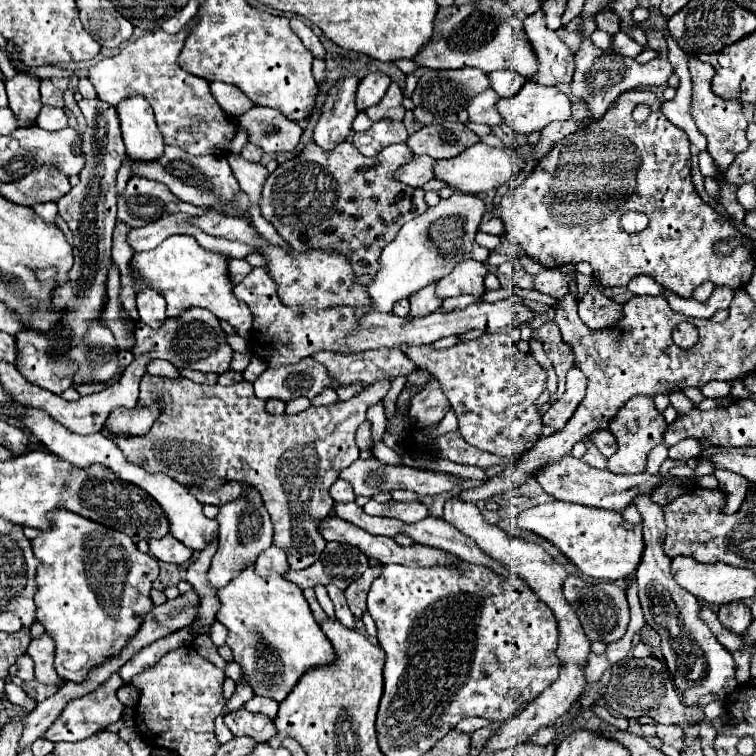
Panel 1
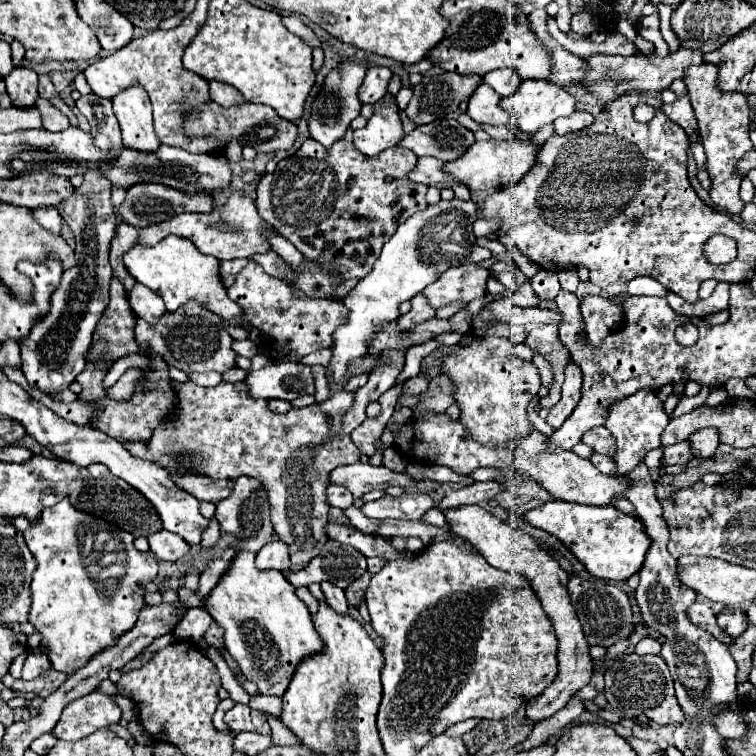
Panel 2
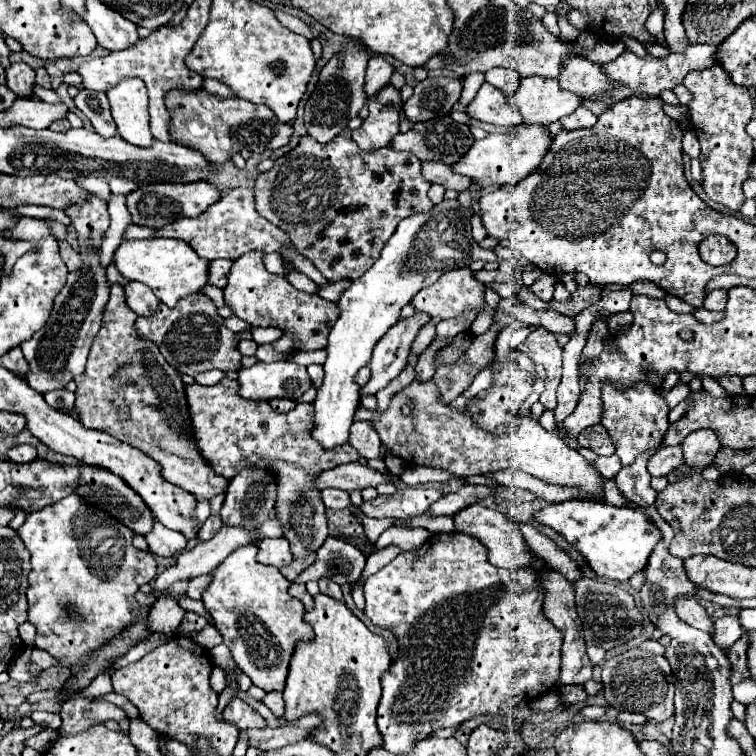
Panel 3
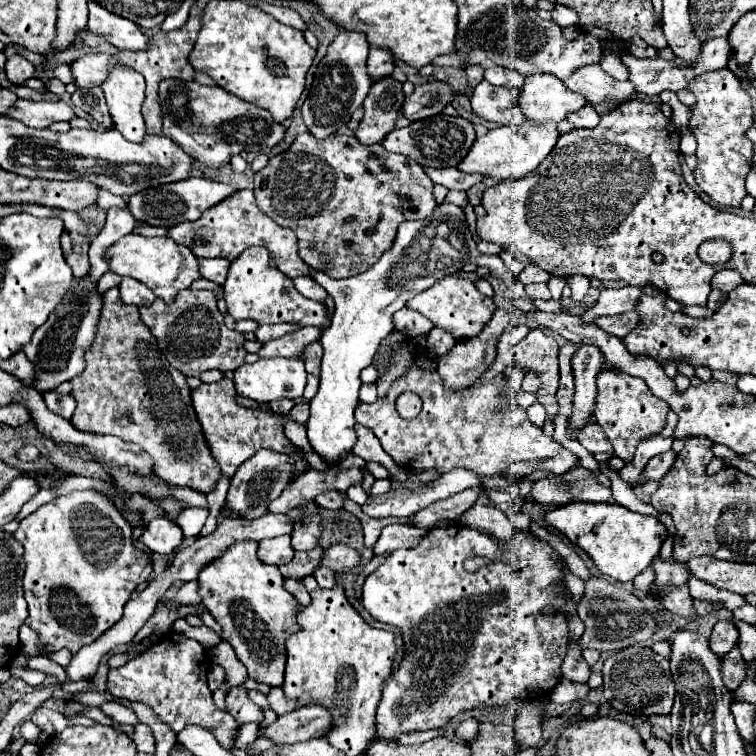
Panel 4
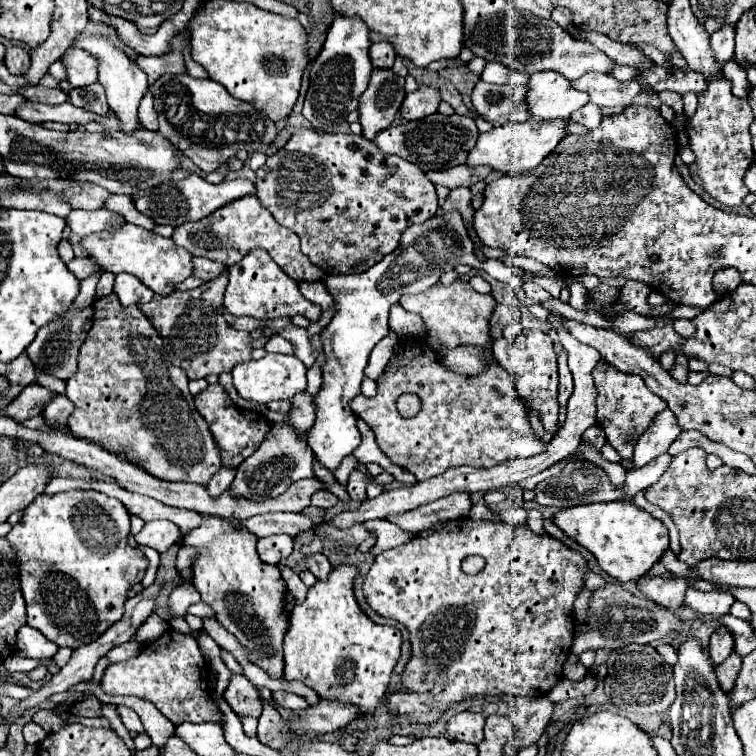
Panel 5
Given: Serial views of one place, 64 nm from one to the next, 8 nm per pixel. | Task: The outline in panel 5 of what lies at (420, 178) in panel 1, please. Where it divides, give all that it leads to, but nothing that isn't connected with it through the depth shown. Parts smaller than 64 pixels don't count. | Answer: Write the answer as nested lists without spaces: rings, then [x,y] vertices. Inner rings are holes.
[[[460,166],[460,168],[448,168],[448,170],[436,170],[436,172],[428,172],[428,180],[432,184],[440,184],[446,188],[458,188],[458,186],[472,186],[478,180],[484,180],[488,174],[492,172],[492,168],[488,166]]]

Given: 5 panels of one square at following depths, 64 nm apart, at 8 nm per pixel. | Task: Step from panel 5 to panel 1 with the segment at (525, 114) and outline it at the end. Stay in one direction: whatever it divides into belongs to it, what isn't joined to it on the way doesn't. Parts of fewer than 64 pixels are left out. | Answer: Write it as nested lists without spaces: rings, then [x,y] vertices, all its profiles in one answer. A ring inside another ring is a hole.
[[[492,88],[484,90],[484,94],[480,92],[468,104],[468,118],[472,122],[488,124],[488,126],[504,124],[504,118],[500,116],[500,112],[496,112],[496,102],[498,102],[498,96],[496,92],[492,92]]]

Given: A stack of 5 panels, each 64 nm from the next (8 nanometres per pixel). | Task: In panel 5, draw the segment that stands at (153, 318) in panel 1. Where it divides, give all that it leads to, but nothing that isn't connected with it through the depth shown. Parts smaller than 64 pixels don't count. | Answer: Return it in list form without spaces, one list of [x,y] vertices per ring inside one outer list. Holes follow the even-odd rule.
[[[118,274],[116,282],[114,282],[114,294],[120,298],[122,306],[130,306],[130,304],[138,304],[152,300],[154,292],[144,286],[136,276],[132,274]]]

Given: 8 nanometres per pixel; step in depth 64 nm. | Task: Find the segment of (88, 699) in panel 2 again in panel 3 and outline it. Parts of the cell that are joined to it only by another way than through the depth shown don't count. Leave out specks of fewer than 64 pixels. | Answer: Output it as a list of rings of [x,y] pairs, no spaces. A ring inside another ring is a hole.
[[[71,698],[64,702],[62,710],[62,728],[60,734],[78,734],[90,728],[92,724],[102,724],[104,720],[126,720],[126,712],[110,702],[97,698]]]

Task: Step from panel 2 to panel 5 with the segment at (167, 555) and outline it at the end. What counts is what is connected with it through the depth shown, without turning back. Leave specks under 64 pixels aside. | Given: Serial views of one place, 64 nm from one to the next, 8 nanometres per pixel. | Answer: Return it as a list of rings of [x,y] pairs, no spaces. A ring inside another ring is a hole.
[[[152,520],[152,522],[146,522],[144,528],[134,538],[138,544],[164,552],[180,538],[180,528],[168,520]]]

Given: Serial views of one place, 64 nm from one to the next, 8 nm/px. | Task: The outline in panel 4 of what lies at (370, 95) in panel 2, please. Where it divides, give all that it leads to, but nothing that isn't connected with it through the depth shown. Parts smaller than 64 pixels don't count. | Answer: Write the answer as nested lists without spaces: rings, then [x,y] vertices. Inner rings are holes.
[[[370,48],[368,56],[368,74],[372,80],[380,80],[384,76],[390,76],[394,70],[394,56],[388,48]]]

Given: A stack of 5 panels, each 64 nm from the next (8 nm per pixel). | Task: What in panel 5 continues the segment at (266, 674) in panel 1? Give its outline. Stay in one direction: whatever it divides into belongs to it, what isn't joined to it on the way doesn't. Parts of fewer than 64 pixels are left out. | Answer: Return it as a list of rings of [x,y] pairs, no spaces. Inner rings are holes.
[[[202,514],[200,526],[182,536],[182,544],[198,552],[192,562],[192,584],[202,600],[212,606],[216,620],[248,648],[250,660],[268,670],[270,676],[280,676],[284,670],[282,638],[288,630],[284,612],[286,584],[278,566],[258,558],[258,538],[242,526],[236,526],[236,522],[240,520]]]

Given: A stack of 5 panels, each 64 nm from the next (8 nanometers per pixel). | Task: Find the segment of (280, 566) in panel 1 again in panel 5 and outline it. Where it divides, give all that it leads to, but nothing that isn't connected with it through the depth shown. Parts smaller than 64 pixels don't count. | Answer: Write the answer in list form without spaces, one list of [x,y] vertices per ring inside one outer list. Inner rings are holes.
[[[292,536],[258,538],[258,556],[266,564],[280,564],[292,552]]]

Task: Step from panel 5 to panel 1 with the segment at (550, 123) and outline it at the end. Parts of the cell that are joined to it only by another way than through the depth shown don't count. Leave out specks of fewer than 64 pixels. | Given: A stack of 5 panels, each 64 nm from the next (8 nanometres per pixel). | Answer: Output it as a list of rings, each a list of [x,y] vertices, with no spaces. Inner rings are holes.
[[[478,142],[478,144],[470,146],[468,150],[464,150],[460,156],[456,156],[452,160],[436,160],[434,174],[436,174],[438,180],[448,182],[450,186],[454,186],[462,192],[478,194],[478,192],[488,192],[488,190],[500,188],[508,180],[516,178],[524,168],[526,168],[526,158],[518,150],[492,148],[484,142]]]

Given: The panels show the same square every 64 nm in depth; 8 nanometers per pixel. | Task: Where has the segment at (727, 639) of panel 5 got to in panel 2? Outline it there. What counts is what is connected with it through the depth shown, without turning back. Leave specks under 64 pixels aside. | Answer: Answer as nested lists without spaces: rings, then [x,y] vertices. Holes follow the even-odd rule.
[[[724,610],[724,612],[720,612],[718,614],[718,624],[732,638],[740,636],[748,628],[748,620],[746,620],[746,614],[742,610]]]

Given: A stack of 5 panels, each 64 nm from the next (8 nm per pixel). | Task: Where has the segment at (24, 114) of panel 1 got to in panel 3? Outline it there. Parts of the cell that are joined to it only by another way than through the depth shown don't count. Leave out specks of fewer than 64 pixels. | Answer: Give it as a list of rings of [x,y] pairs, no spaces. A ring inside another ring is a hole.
[[[26,62],[10,64],[6,68],[6,86],[20,98],[30,96],[34,86],[34,70]]]

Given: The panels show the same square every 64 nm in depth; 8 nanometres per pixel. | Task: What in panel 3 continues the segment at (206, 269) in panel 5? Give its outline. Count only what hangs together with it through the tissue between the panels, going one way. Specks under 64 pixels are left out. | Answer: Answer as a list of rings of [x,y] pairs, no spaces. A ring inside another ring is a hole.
[[[212,260],[210,266],[208,266],[208,280],[210,280],[210,284],[214,284],[218,288],[224,288],[230,266],[232,266],[232,260]]]

